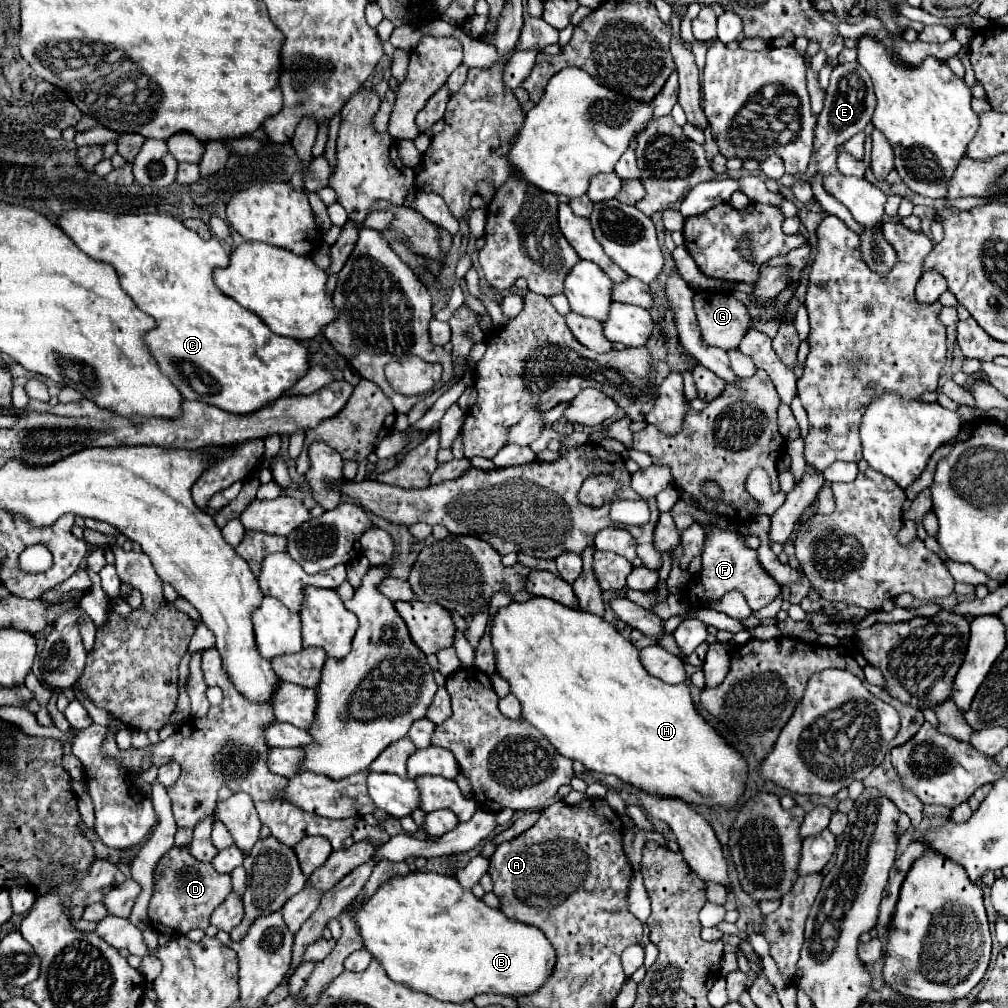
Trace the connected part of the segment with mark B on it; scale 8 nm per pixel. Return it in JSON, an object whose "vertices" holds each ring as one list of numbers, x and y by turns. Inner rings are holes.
{"vertices":[[412,871,402,877,394,875,382,883,368,901,352,903,350,915,358,927,364,949,380,961,394,983,424,991,440,1001,460,1003,472,999,476,993,532,993,548,979,554,965,554,949,540,929,510,921,498,909,490,909,482,899,476,899,472,891,460,889,460,883,452,875,434,871]]}

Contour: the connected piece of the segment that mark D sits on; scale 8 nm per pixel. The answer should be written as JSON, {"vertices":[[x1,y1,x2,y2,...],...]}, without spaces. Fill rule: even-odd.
{"vertices":[[172,847,154,867,154,893,148,905,150,927,156,933,184,935,190,929,202,929,210,925,212,911,230,895,230,875,218,873,212,863,202,863,190,855,188,847]]}

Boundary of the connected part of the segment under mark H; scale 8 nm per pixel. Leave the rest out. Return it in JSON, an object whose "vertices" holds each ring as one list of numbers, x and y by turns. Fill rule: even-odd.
{"vertices":[[532,597,524,603,512,601,508,607,498,609,498,613,494,615,492,625,490,625,490,641,492,641,494,659,496,659,496,673,510,683,510,693,522,705,522,719,526,719,530,725,534,725,558,749,560,755,584,763,586,769,616,775,622,781,628,781,628,783,632,783,632,785,636,785,636,787,640,787,648,793,654,793,654,795,660,795,660,797,680,797,688,803,732,807,738,801,738,797,744,793,746,759,738,751,728,747,726,741,698,715,698,711,692,705,688,685,686,683,670,685,670,683,660,681,658,677,650,677,648,671,642,669,642,663,638,659,638,649,628,639,624,639,616,631,616,627,606,623,602,617,596,617,594,613,588,613,588,611,566,607,566,605,556,603,548,597]]}

